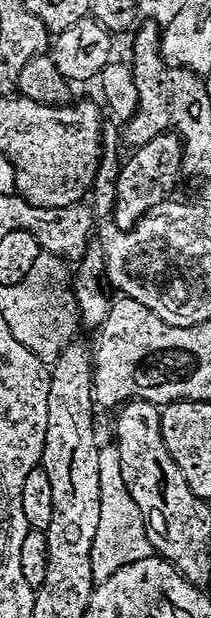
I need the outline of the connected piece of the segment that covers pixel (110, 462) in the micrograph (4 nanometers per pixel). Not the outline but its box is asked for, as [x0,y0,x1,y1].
[91,443,153,583]

